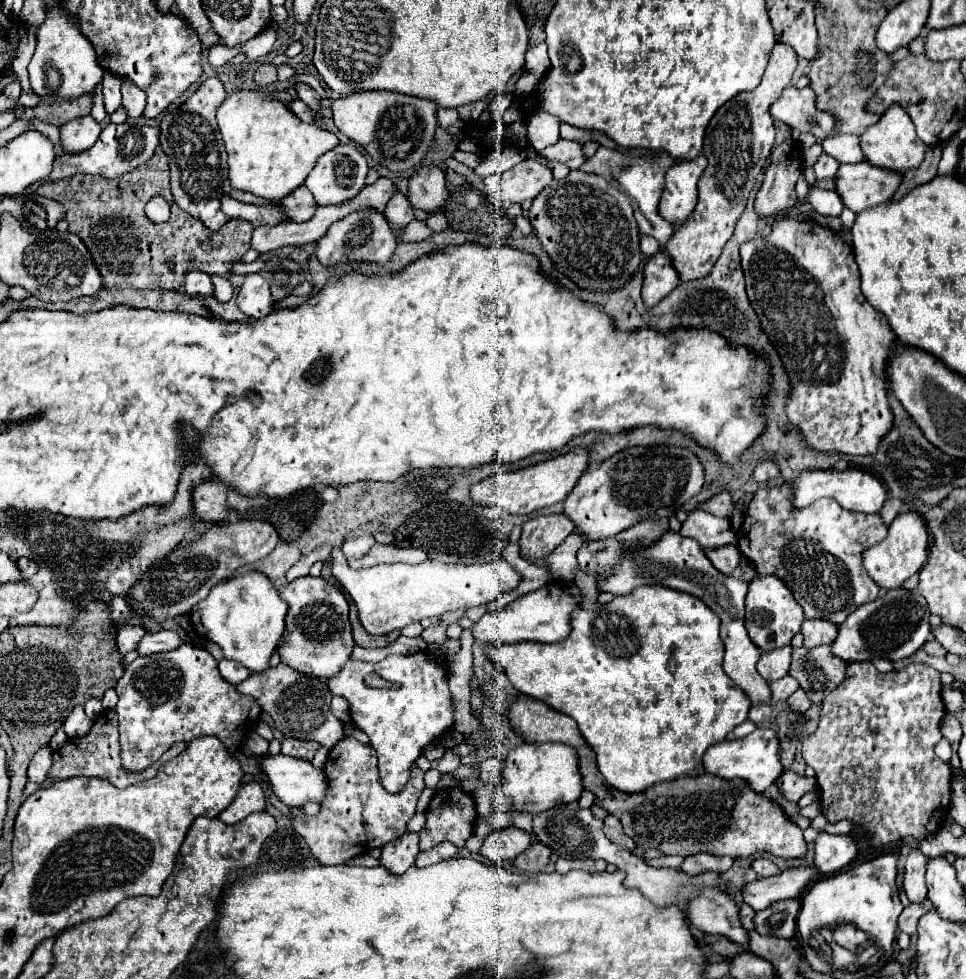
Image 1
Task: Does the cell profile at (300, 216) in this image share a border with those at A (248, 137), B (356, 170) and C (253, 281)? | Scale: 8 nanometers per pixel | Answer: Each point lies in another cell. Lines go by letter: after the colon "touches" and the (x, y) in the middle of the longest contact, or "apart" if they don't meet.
A: touches (290, 193)
B: touches (311, 193)
C: apart

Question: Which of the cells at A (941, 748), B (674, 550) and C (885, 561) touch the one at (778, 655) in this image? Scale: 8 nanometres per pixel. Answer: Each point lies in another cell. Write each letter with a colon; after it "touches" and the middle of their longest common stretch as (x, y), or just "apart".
A: apart
B: touches (759, 672)
C: apart

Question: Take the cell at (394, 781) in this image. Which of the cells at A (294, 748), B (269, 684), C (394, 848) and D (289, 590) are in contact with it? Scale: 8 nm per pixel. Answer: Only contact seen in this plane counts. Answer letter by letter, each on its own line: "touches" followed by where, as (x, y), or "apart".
A: apart
B: touches (329, 688)
C: apart
D: touches (340, 669)

